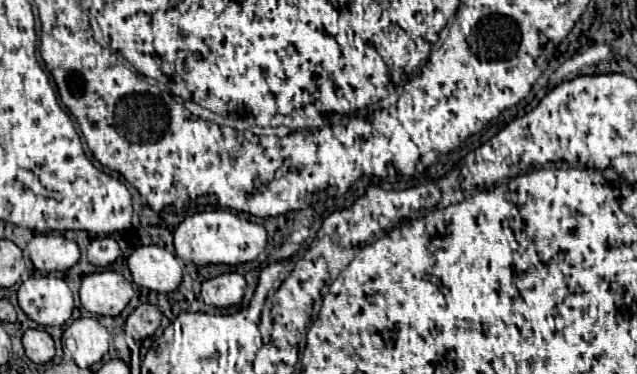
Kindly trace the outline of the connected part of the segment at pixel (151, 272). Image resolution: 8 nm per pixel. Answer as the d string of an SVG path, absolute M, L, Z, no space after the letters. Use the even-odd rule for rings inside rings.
M158 245L134 249L128 257L128 269L138 287L146 287L158 293L174 291L183 278L176 255Z

